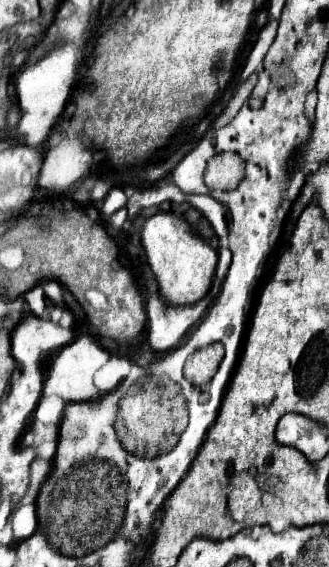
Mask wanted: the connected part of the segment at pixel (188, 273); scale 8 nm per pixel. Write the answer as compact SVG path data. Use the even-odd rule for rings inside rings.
M160 212L148 218L142 226L142 248L156 276L160 296L164 296L168 304L174 306L194 304L202 300L204 294L210 290L218 254L204 240L190 232L190 226L184 218L170 212L168 214Z

